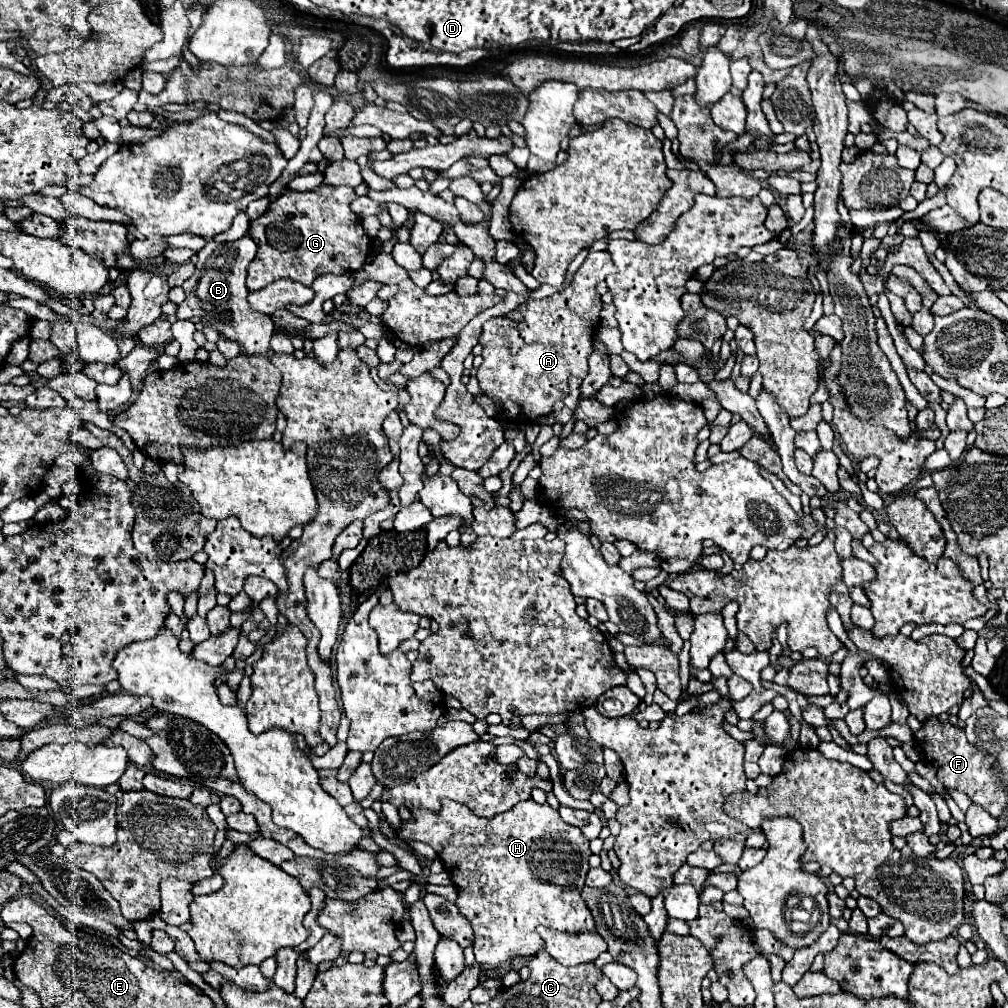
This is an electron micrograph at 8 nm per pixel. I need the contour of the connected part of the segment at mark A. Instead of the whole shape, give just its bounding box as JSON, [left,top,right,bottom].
[475,252,615,424]

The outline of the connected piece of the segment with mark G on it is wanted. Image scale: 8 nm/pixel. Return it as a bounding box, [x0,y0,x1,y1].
[248,186,373,290]

